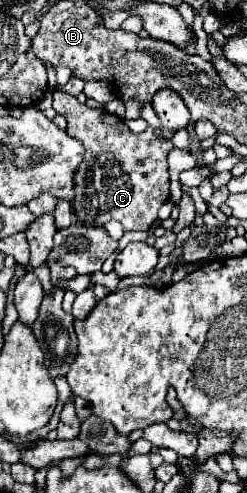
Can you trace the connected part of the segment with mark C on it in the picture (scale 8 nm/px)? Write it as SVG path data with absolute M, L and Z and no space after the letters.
M53 91L53 109L67 119L67 135L75 137L85 147L85 159L75 173L75 213L81 221L95 221L97 225L115 219L125 231L149 231L157 219L157 211L169 201L169 171L167 155L173 149L169 139L147 127L135 135L123 119L103 111L81 105L77 97Z

